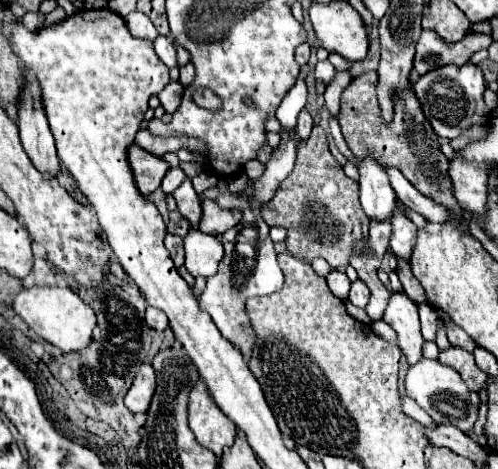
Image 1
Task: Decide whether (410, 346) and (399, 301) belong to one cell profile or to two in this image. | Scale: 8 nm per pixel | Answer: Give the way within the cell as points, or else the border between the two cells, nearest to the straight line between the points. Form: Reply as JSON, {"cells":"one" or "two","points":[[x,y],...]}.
{"cells":"one","points":[[409,324]]}

